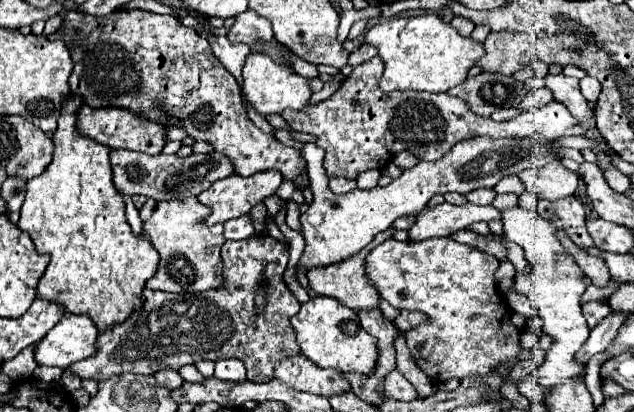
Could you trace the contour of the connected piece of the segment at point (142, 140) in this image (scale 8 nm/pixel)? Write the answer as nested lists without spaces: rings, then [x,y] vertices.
[[[81,105],[77,109],[77,131],[89,139],[95,139],[101,145],[107,145],[111,149],[131,149],[131,151],[143,151],[149,155],[159,155],[165,145],[165,127],[159,123],[149,123],[145,119],[139,119],[125,109],[91,109],[87,105]]]

